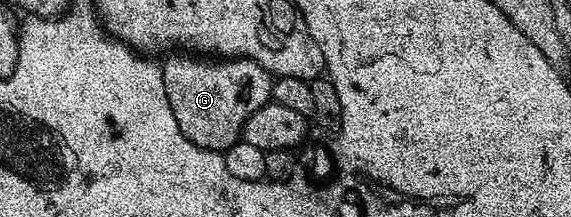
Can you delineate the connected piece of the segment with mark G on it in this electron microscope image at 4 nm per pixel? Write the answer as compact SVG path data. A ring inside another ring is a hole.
M170 53L161 60L164 93L172 105L178 132L192 145L219 153L242 139L242 130L252 113L271 102L274 79L251 59L199 57L194 53Z

